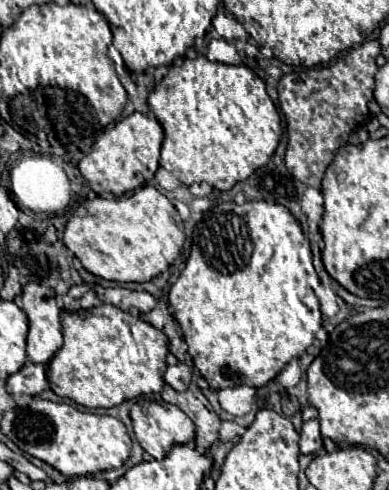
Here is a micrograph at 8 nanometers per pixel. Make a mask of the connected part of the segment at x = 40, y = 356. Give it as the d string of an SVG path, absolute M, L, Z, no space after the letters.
M30 283L24 287L18 305L26 313L30 325L26 337L26 361L48 363L62 347L60 309L54 303L54 293L46 285Z

